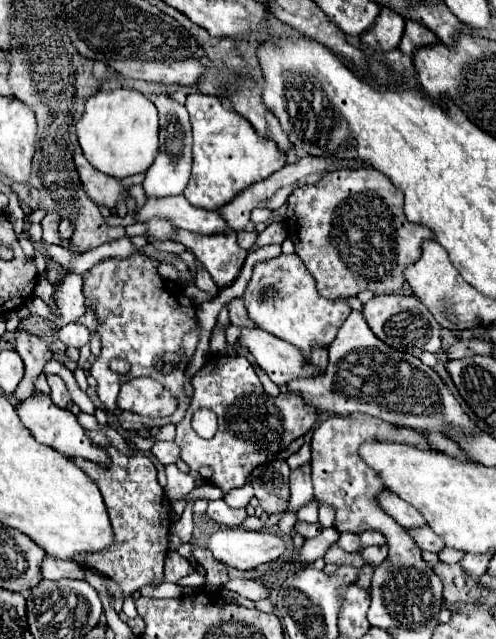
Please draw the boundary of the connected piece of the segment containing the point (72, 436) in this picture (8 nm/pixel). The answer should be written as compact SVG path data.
M36 394L34 398L28 398L24 400L24 404L18 404L16 408L22 424L30 430L30 434L36 438L36 442L40 444L46 444L54 450L58 450L60 454L68 456L68 458L86 458L86 460L92 460L100 466L108 466L110 464L110 454L108 454L108 448L102 448L102 446L96 446L92 444L92 440L88 438L86 430L80 426L78 418L70 412L70 410L62 410L58 406L54 406L54 402L50 400L50 396L46 394Z

